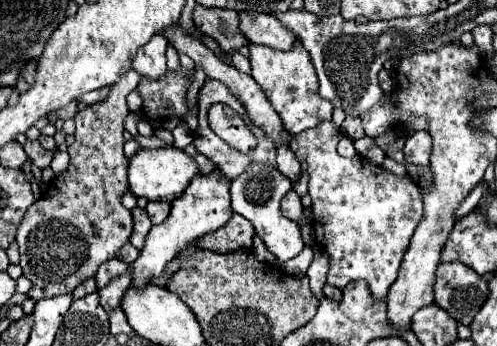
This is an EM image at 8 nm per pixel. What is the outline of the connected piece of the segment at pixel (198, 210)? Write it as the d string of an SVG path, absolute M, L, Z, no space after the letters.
M200 175L192 179L182 197L172 203L172 211L168 219L160 225L154 225L146 235L144 247L140 249L138 259L132 263L132 285L136 289L146 287L154 277L160 277L166 265L178 257L188 245L194 245L200 237L220 229L232 215L230 207L230 183L226 179L218 179L220 175Z

